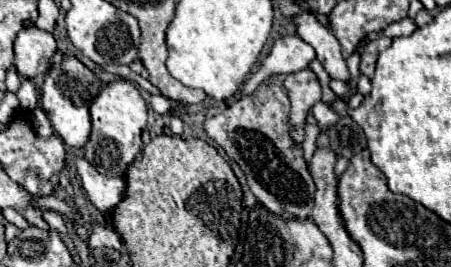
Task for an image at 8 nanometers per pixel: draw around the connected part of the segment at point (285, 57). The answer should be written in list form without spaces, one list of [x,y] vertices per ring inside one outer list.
[[[282,36],[274,42],[270,54],[264,58],[260,70],[250,74],[246,82],[242,82],[240,96],[252,94],[262,80],[266,80],[272,74],[292,74],[300,72],[310,66],[310,62],[316,58],[316,52],[310,44],[306,44],[298,36]]]

